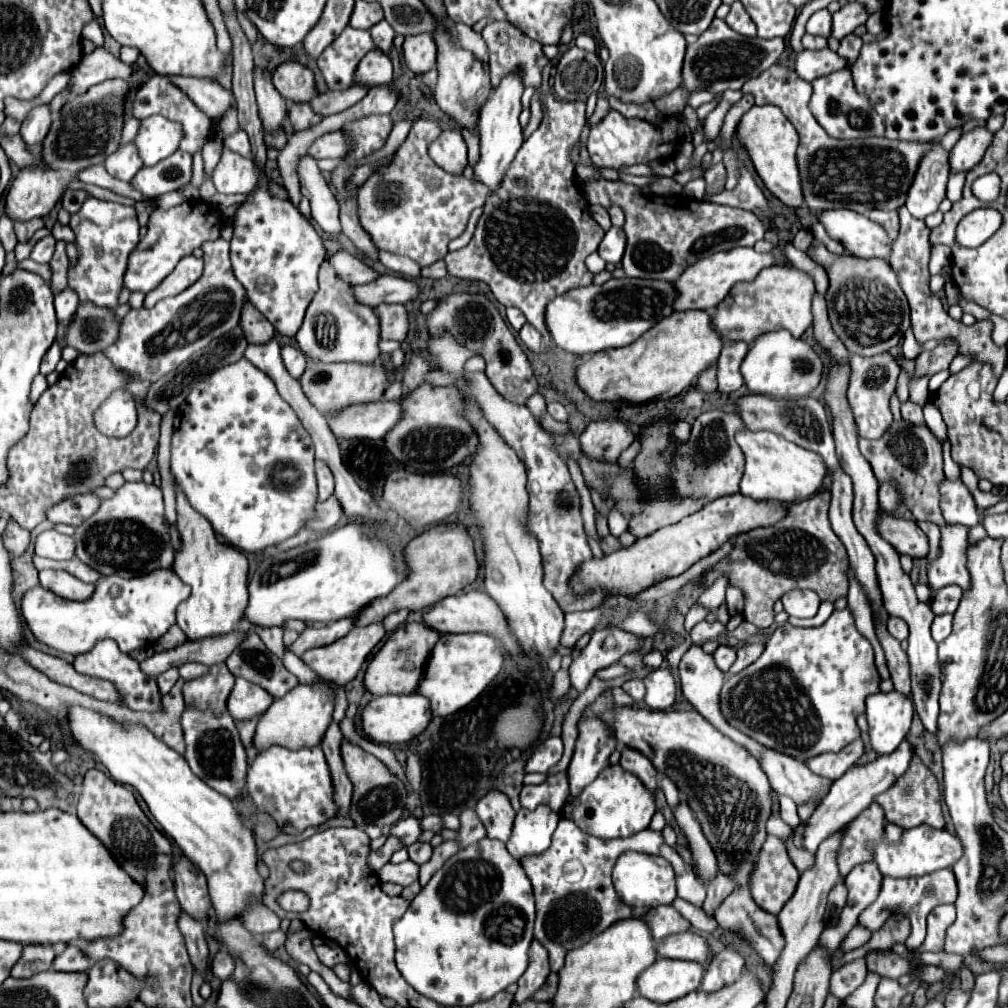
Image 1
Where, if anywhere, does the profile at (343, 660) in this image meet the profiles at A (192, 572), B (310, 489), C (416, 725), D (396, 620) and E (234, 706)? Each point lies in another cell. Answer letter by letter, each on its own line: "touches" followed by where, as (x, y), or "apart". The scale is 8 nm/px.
A: apart
B: apart
C: apart
D: touches (384, 627)
E: apart

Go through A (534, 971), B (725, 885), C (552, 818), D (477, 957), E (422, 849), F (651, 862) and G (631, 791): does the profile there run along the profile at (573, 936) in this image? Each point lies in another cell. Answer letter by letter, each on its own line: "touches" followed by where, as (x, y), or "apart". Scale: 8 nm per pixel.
A: touches (547, 950)
B: touches (705, 895)
C: touches (547, 847)
D: touches (530, 882)
E: apart
F: touches (644, 853)
G: touches (601, 837)

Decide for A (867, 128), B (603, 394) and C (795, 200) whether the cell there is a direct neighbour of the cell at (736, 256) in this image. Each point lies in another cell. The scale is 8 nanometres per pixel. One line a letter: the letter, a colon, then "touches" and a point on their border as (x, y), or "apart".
A: apart
B: touches (693, 309)
C: apart

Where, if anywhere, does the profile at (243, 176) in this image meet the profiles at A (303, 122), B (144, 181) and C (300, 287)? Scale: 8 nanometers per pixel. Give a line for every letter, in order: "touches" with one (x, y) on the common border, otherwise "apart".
A: apart
B: apart
C: touches (257, 183)

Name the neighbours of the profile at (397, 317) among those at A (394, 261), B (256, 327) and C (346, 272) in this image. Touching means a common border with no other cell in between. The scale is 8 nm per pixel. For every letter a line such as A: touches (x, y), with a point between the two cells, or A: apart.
A: apart
B: apart
C: apart

